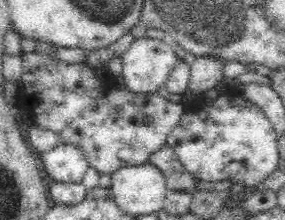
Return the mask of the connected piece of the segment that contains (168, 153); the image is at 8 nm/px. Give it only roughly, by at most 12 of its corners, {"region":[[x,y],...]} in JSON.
{"region":[[166,144],[148,156],[166,178],[167,190],[197,190],[186,171]]}

